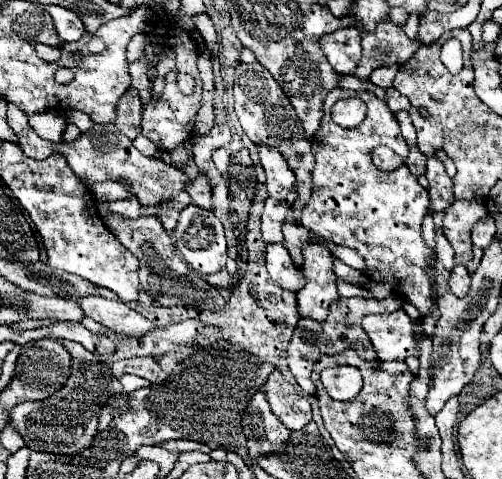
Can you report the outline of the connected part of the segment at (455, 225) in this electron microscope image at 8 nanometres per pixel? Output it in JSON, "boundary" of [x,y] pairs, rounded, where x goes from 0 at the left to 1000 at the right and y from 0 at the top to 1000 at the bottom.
{"boundary":[[[908,418],[888,438],[880,484],[904,518],[904,551],[928,551],[940,539],[936,476],[960,451],[968,451],[968,430],[952,418]]]}

